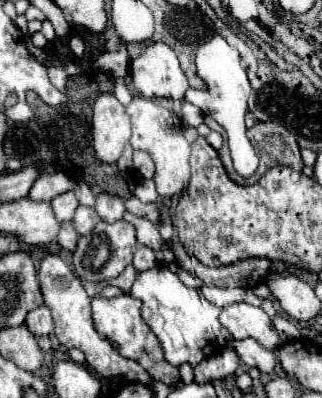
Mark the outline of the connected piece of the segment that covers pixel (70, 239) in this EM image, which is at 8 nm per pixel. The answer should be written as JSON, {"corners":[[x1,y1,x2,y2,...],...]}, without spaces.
{"corners":[[70,221,62,223,60,227,60,233,58,233,58,243,62,249,68,249,68,251,74,251,76,249,76,243,78,243,78,233,74,229,74,225]]}

